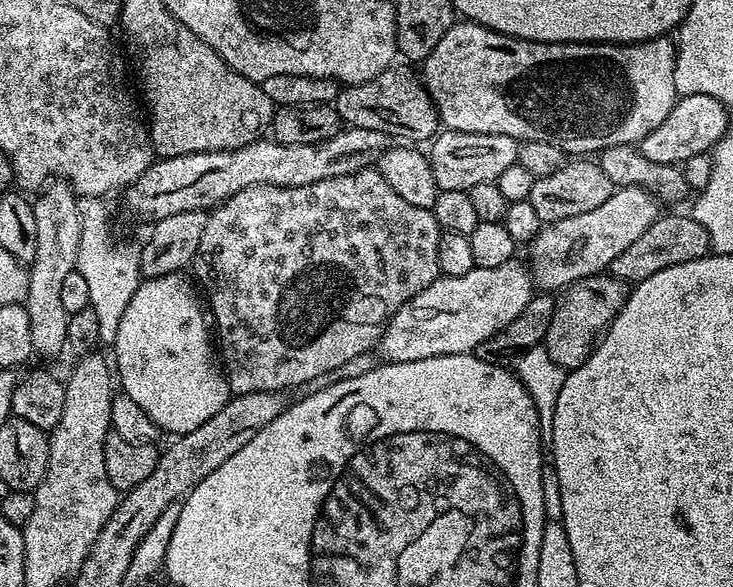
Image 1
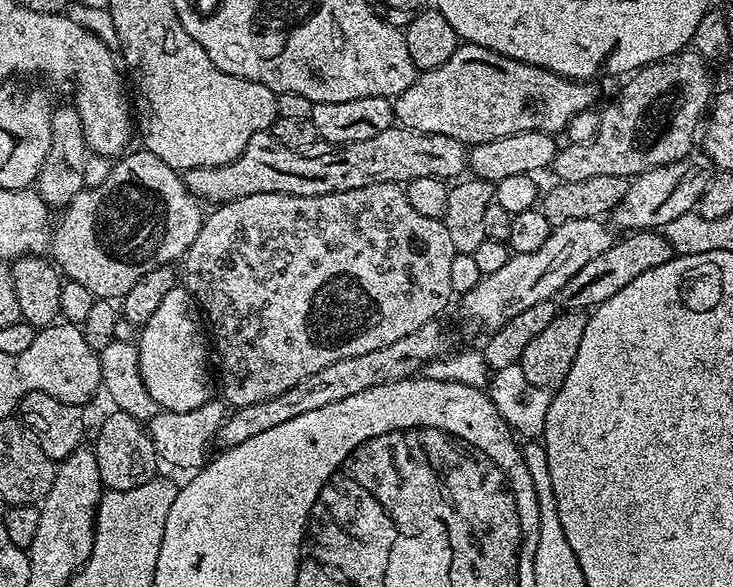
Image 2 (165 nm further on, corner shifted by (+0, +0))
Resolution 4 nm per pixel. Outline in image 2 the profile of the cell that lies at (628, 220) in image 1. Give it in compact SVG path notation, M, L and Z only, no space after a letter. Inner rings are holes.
M693 150L678 162L670 162L631 177L626 198L622 198L614 213L615 227L628 228L624 230L663 230L670 222L674 222L674 218L682 218L682 214L697 207L717 171L716 165L704 151Z

